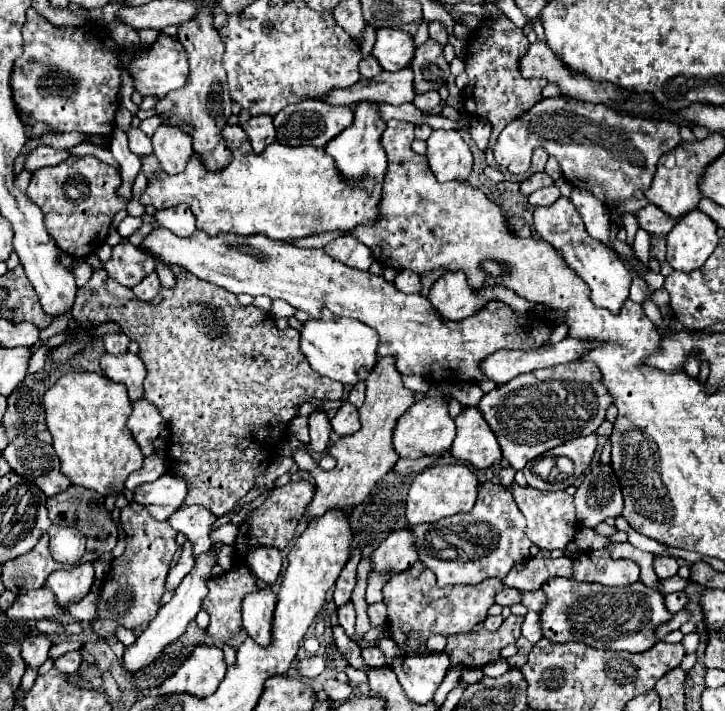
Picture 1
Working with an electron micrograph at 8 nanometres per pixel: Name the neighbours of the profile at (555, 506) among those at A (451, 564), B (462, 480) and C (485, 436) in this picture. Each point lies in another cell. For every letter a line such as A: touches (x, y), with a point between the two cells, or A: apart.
A: touches (522, 514)
B: apart
C: apart

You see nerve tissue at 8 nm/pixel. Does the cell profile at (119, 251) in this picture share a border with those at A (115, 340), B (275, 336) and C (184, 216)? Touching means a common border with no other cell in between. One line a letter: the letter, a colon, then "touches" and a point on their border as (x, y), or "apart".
A: apart
B: touches (115, 280)
C: apart

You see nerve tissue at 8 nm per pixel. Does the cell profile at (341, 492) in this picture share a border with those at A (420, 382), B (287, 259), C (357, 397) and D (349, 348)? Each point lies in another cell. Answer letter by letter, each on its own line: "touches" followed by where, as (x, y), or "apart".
A: touches (404, 384)
B: touches (393, 362)
C: touches (364, 395)
D: touches (371, 369)

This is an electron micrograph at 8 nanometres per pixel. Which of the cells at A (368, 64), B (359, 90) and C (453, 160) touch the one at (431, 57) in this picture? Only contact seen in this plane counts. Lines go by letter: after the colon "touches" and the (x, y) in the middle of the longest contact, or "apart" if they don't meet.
A: apart
B: touches (413, 77)
C: apart

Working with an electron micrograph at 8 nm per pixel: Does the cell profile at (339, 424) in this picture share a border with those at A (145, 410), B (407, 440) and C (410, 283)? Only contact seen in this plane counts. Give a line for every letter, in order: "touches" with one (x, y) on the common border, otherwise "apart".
A: apart
B: apart
C: apart

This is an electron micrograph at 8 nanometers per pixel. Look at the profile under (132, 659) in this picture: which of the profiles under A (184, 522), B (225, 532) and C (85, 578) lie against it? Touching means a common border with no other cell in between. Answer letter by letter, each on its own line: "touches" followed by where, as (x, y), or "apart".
A: touches (204, 551)
B: touches (219, 541)
C: apart

